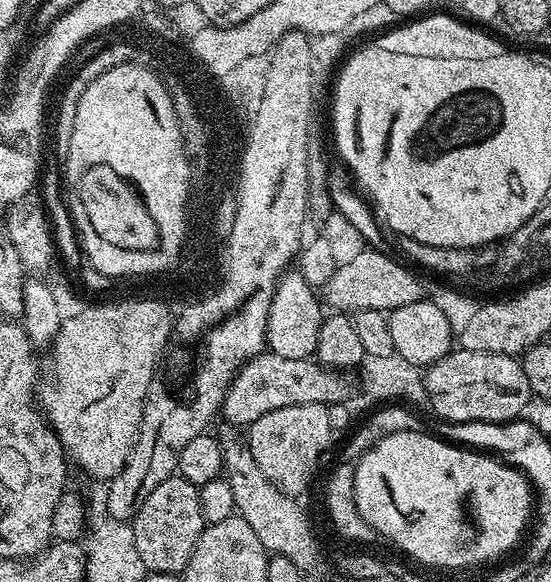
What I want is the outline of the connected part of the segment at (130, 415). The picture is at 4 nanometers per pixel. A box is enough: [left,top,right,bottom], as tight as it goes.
[38,301,174,483]

